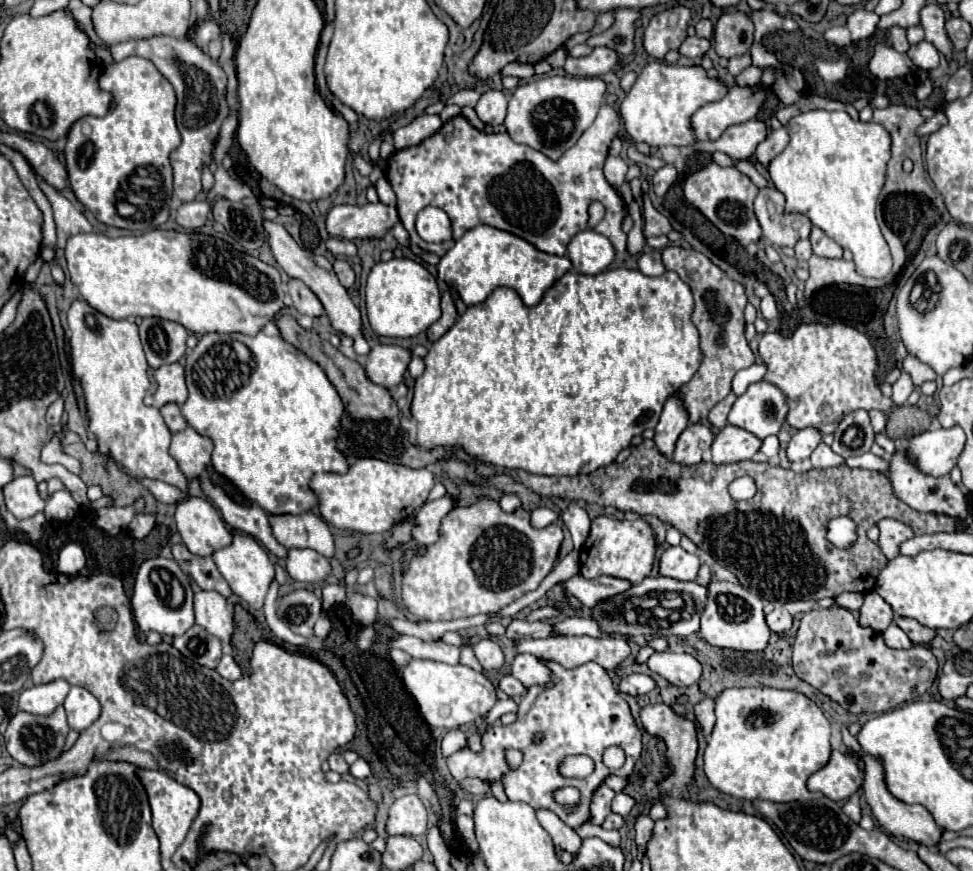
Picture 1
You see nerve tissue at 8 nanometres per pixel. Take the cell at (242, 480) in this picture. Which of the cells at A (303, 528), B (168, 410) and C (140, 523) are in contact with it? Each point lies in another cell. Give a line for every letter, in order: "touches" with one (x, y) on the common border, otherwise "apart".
A: touches (289, 513)
B: touches (183, 415)
C: apart

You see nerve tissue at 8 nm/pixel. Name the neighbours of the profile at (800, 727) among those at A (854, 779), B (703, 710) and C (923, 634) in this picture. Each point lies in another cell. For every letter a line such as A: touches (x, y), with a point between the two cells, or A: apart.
A: touches (816, 771)
B: touches (715, 717)
C: apart

